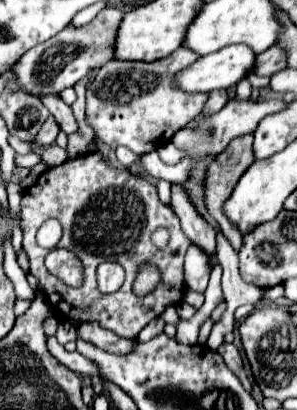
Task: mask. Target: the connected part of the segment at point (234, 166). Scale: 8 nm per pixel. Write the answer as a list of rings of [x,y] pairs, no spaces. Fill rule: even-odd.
[[[241,136],[241,138],[235,138],[221,154],[217,154],[211,162],[209,162],[209,166],[207,166],[207,170],[205,170],[205,206],[207,206],[207,210],[209,210],[209,214],[219,222],[219,226],[221,226],[221,230],[223,230],[223,234],[225,234],[225,238],[229,240],[229,244],[233,246],[233,248],[241,248],[241,242],[243,242],[243,238],[241,238],[241,234],[239,234],[239,230],[235,228],[235,226],[231,226],[229,222],[227,222],[227,218],[225,218],[225,214],[221,212],[221,208],[223,208],[223,204],[225,204],[225,200],[229,198],[229,194],[233,192],[233,186],[237,184],[237,178],[241,178],[241,174],[253,164],[253,150],[251,150],[251,146],[253,146],[253,136]]]

